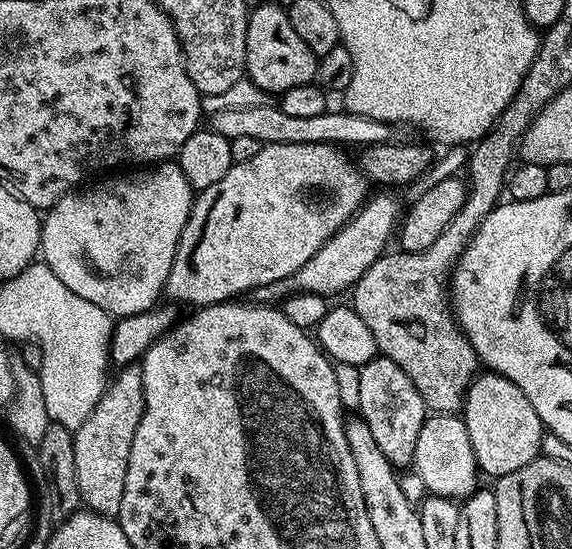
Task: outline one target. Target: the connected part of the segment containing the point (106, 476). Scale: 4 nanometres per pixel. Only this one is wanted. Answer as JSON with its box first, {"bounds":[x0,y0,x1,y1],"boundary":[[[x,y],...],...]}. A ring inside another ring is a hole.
{"bounds":[73,364,144,518],"boundary":[[[133,364],[118,371],[119,375],[107,386],[91,415],[73,432],[74,462],[81,504],[103,517],[115,518],[124,495],[128,456],[132,438],[139,426],[144,409],[141,366]]]}

